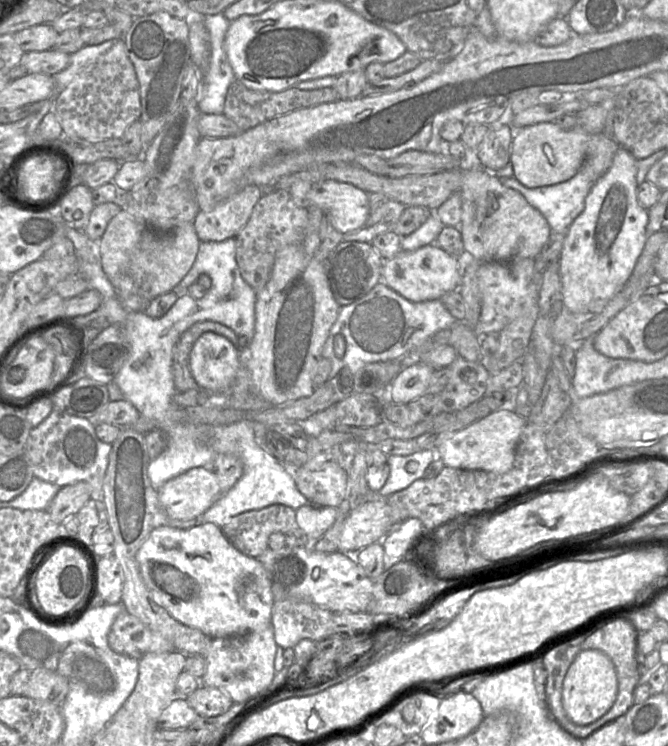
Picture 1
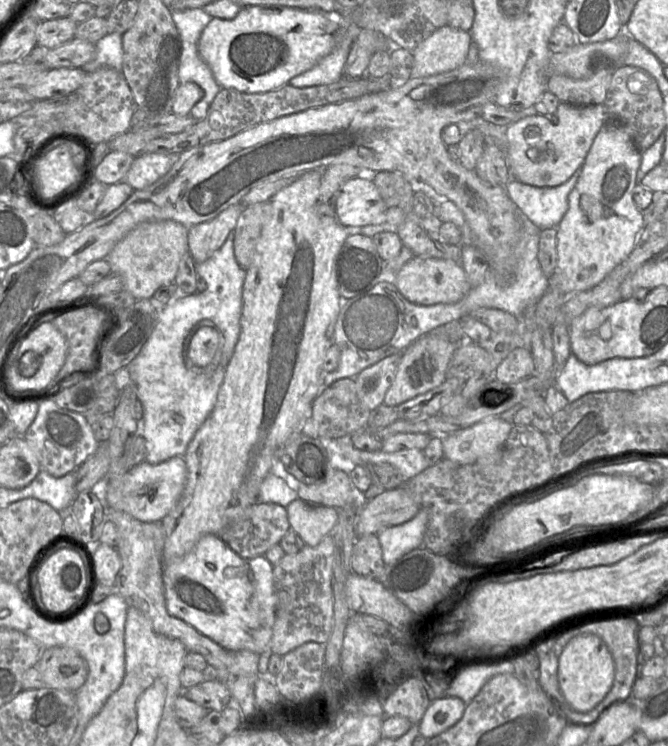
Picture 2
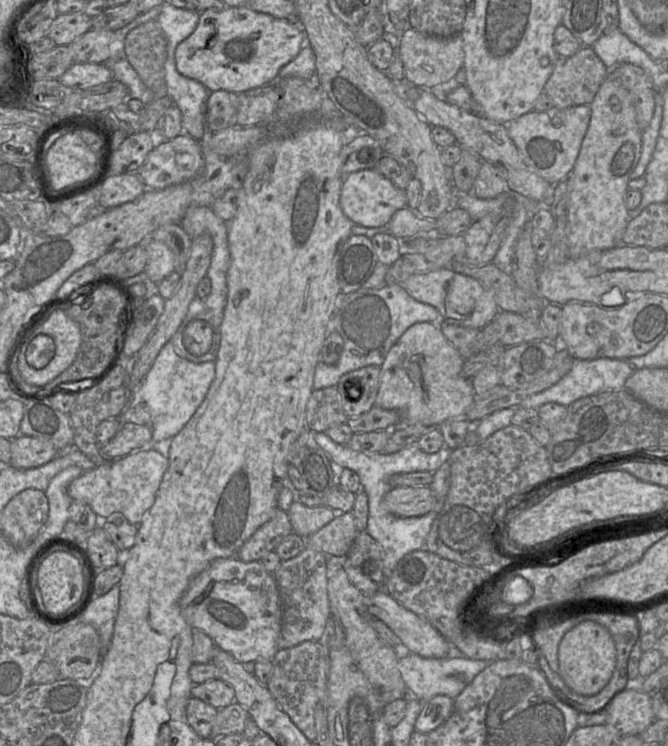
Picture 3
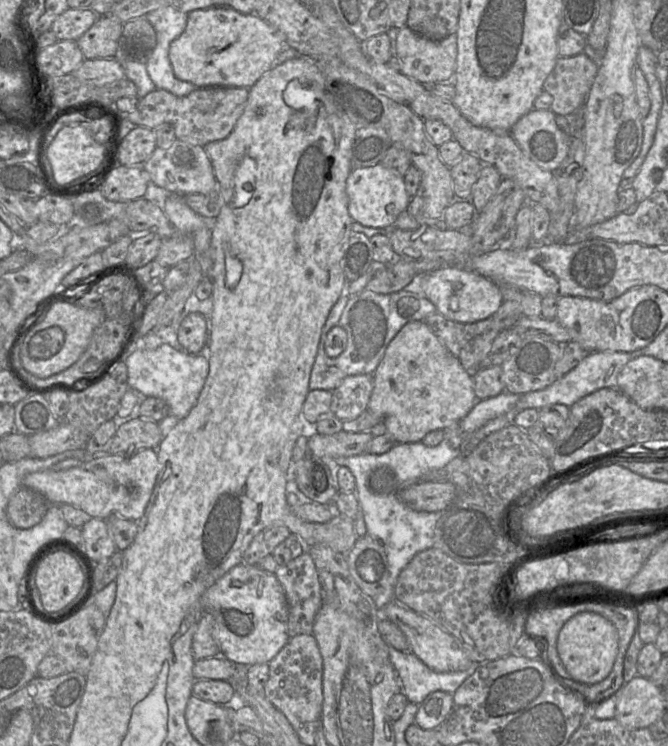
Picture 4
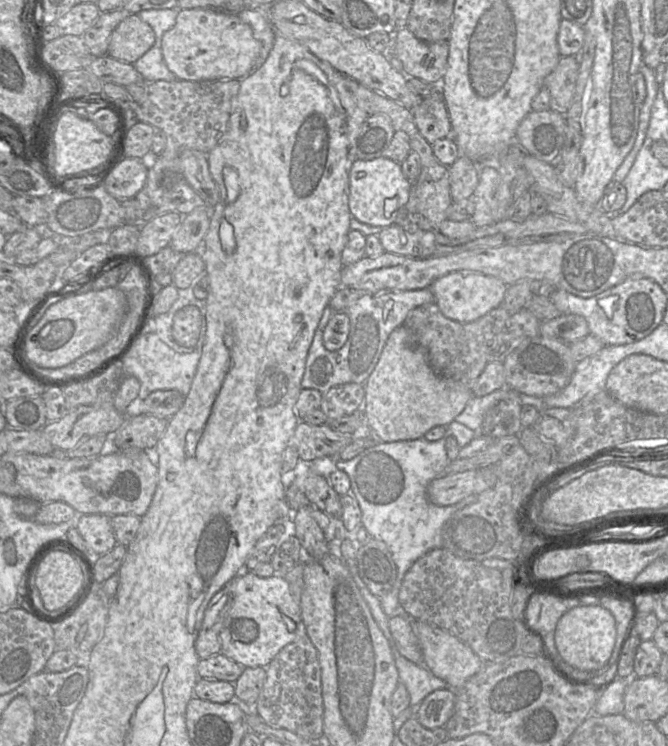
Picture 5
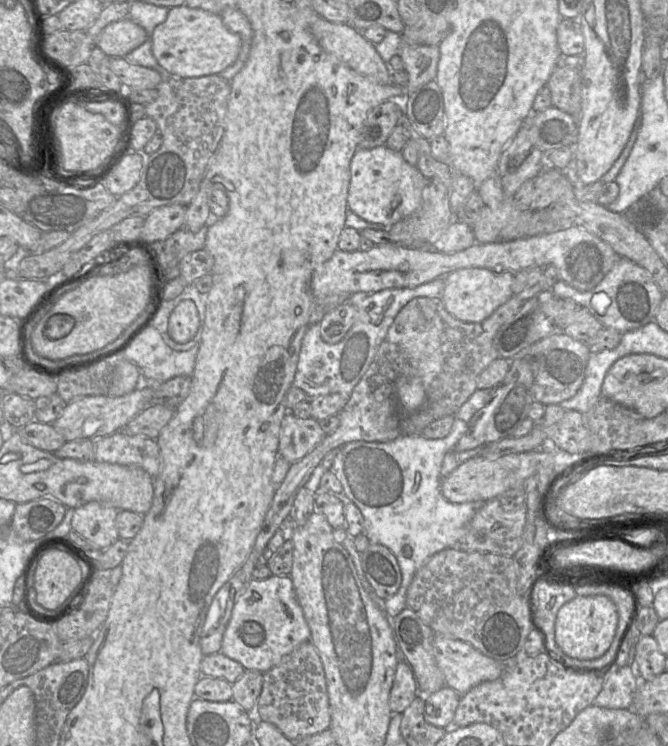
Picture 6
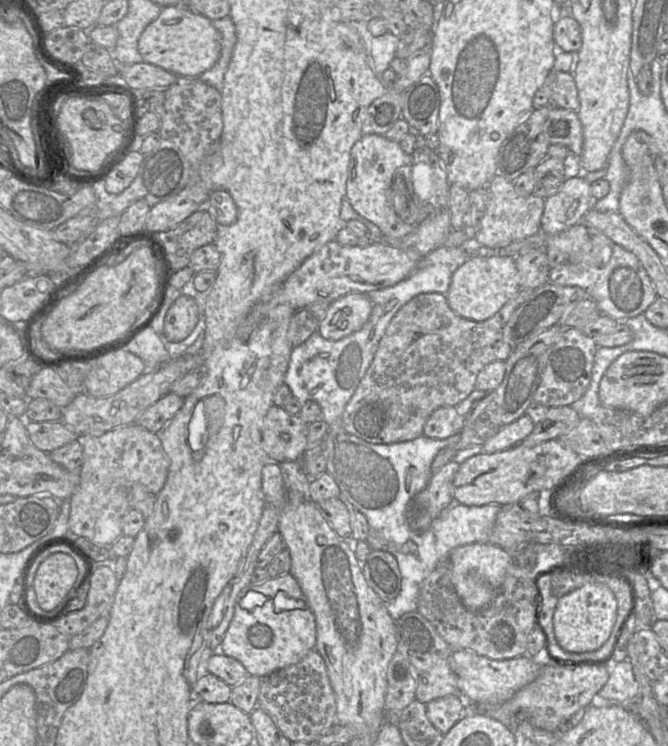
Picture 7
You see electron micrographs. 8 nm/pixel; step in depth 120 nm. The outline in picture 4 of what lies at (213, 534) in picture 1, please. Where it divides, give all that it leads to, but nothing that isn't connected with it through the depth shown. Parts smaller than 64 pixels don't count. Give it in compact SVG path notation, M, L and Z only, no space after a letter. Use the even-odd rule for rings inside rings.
M240 563L210 586L201 597L203 611L214 617L213 636L220 653L234 663L253 665L269 663L286 645L288 634L288 603L284 589L275 573L267 572L258 565Z

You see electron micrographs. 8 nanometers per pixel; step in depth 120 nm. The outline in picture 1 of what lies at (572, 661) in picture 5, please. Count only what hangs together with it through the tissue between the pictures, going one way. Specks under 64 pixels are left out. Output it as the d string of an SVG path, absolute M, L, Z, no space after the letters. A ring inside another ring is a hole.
M584 650L576 656L565 675L563 707L573 723L586 726L601 718L611 709L617 693L617 673L612 660L600 650Z

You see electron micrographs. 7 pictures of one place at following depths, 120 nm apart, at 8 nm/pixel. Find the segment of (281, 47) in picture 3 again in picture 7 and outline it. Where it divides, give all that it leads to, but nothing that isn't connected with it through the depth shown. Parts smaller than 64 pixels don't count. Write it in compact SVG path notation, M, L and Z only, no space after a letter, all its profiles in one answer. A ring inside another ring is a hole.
M165 6L138 40L143 62L159 66L178 77L198 78L211 69L220 57L220 35L212 20L185 6Z

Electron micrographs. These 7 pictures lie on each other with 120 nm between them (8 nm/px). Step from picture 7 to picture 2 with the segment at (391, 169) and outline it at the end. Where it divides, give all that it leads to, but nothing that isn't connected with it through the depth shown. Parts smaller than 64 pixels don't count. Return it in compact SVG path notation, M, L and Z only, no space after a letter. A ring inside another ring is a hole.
M367 174L347 180L336 194L335 211L344 227L377 224L386 210L377 187Z

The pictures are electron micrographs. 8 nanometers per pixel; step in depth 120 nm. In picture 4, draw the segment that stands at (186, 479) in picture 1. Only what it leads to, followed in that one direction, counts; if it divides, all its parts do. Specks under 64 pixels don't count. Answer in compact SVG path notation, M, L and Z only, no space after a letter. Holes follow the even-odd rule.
M153 448L133 454L100 454L69 469L30 473L22 480L21 487L40 493L49 504L77 507L91 518L107 520L111 516L120 516L139 521L146 511L160 470L157 451Z

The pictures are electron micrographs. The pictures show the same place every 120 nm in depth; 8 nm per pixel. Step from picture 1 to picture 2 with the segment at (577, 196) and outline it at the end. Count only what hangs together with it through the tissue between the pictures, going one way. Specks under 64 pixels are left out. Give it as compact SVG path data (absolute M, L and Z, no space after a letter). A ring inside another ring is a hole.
M577 169L565 183L556 187L526 185L513 177L505 184L505 191L517 207L541 230L556 228L568 209L568 195L574 188L581 169Z

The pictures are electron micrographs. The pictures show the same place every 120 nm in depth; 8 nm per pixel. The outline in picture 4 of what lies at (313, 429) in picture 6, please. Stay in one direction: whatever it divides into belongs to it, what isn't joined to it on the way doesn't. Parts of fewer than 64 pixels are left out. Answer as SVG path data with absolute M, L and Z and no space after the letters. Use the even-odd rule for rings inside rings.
M341 430L332 435L323 435L318 432L308 437L308 448L312 456L332 458L350 457L365 453L366 447L373 439L371 431L359 433Z

